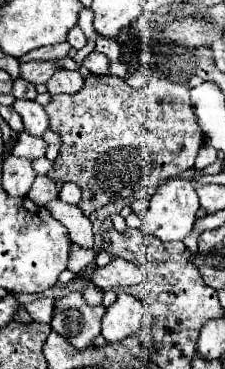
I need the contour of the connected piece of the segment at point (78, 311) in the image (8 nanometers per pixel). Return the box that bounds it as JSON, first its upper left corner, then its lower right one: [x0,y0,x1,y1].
[52,293,106,349]

